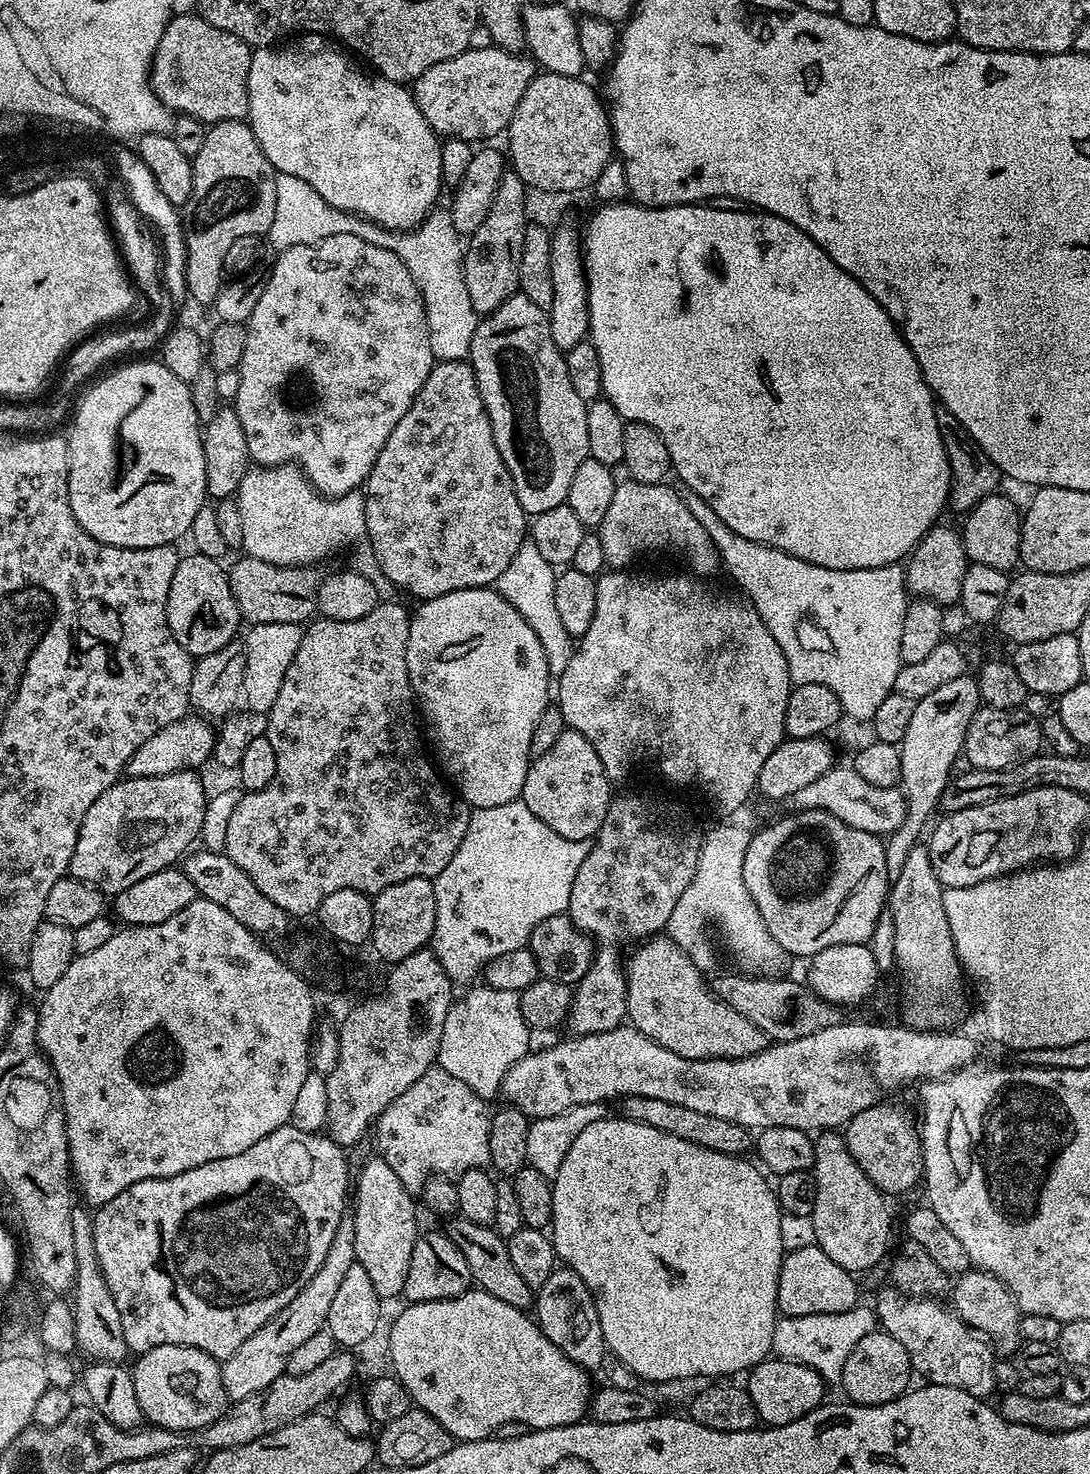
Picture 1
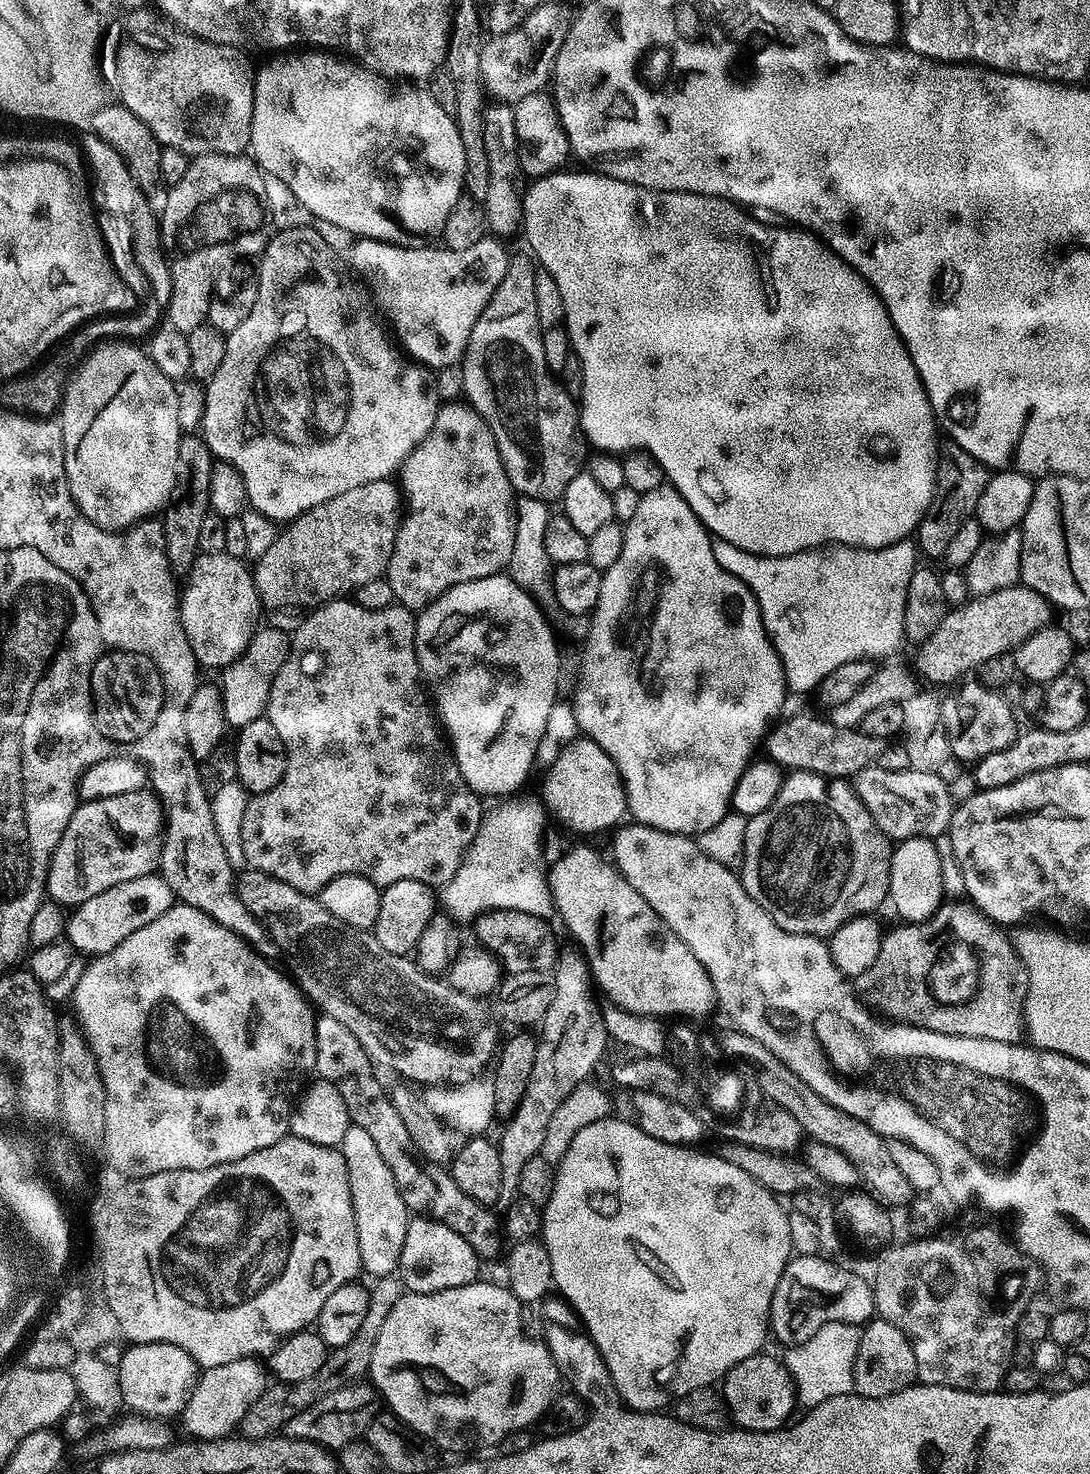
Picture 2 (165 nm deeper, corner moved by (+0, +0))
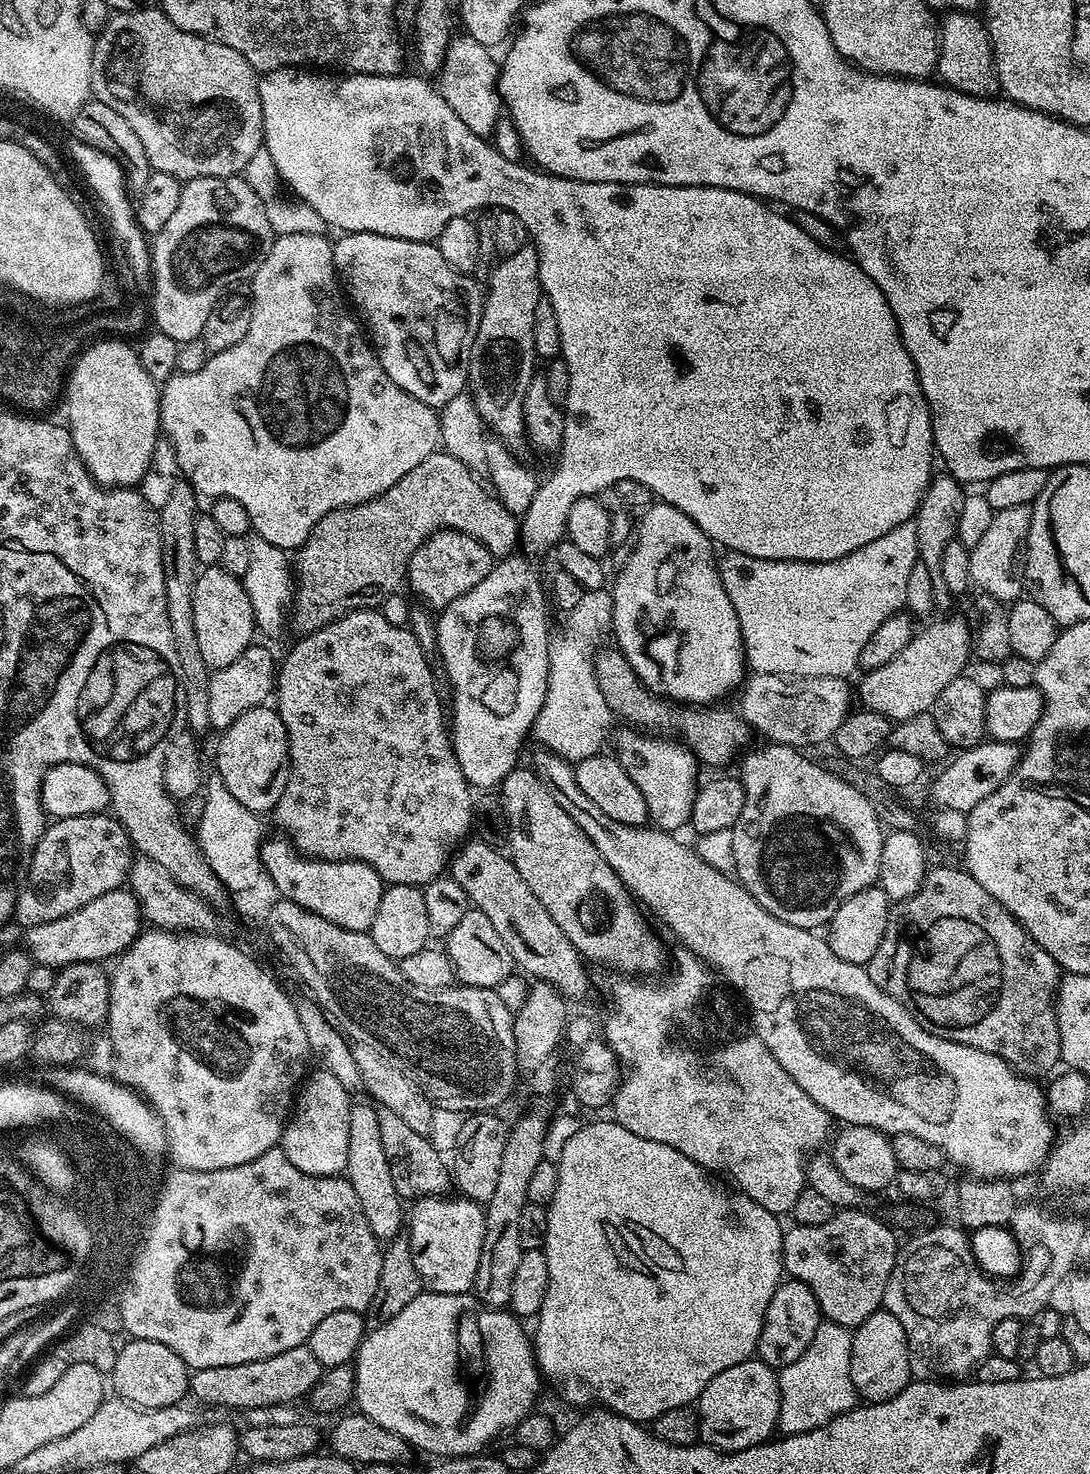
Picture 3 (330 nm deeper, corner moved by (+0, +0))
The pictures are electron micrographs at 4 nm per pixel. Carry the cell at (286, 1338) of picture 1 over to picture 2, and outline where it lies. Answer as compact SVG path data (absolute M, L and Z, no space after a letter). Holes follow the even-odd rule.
M256 1358L226 1362L226 1366L205 1368L199 1373L188 1404L184 1407L182 1421L189 1437L196 1440L222 1440L231 1437L246 1418L246 1410L258 1402L258 1398L270 1386L270 1372Z

